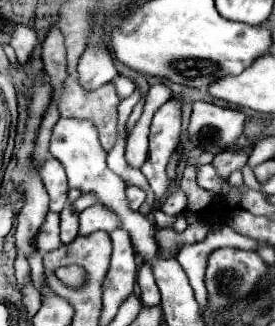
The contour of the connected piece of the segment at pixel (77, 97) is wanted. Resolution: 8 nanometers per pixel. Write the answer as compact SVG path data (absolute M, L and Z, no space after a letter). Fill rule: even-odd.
M67 77L59 101L59 111L63 117L91 121L97 127L101 147L109 151L115 145L117 137L117 105L119 97L113 83L85 93L83 87L77 83L77 77Z

